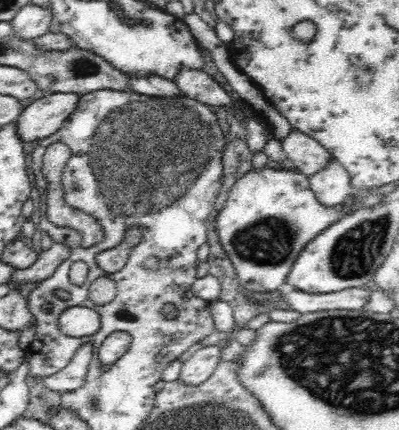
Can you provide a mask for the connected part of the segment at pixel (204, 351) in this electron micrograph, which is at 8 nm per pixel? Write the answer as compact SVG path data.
M222 344L204 346L196 350L192 357L183 363L180 377L186 381L202 382L218 368L218 364L223 361L222 358L224 358Z

